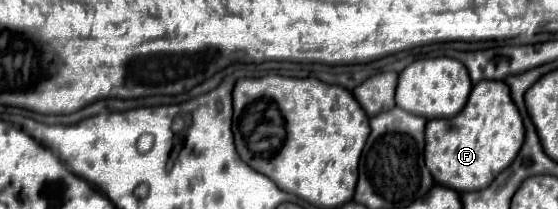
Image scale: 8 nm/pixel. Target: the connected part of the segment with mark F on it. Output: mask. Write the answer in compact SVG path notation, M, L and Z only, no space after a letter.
M483 81L473 87L469 101L459 115L451 117L451 119L431 119L427 123L425 141L427 141L425 143L425 161L427 161L427 167L431 169L435 183L453 187L459 193L467 193L467 191L479 191L483 187L489 187L491 181L515 161L515 157L519 155L523 141L525 141L525 125L523 125L517 105L511 101L507 83Z

